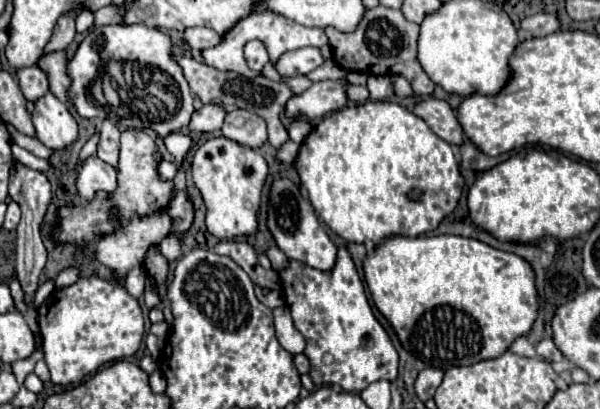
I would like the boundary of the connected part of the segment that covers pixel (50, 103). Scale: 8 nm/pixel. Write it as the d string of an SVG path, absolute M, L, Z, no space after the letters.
M47 93L41 101L35 103L33 125L37 131L37 139L45 147L55 151L69 147L79 137L77 121L69 113L69 107L53 97L53 93Z

